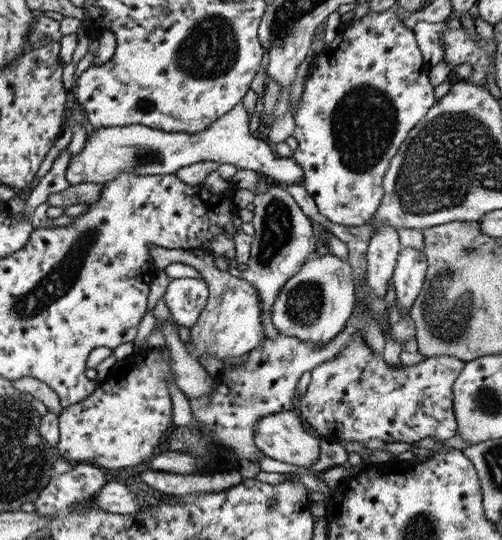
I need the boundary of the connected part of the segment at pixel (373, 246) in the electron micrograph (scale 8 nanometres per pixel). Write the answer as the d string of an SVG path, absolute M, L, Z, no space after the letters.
M392 226L377 227L369 237L364 256L365 282L378 297L383 297L387 292L387 283L392 277L400 247L397 233Z

